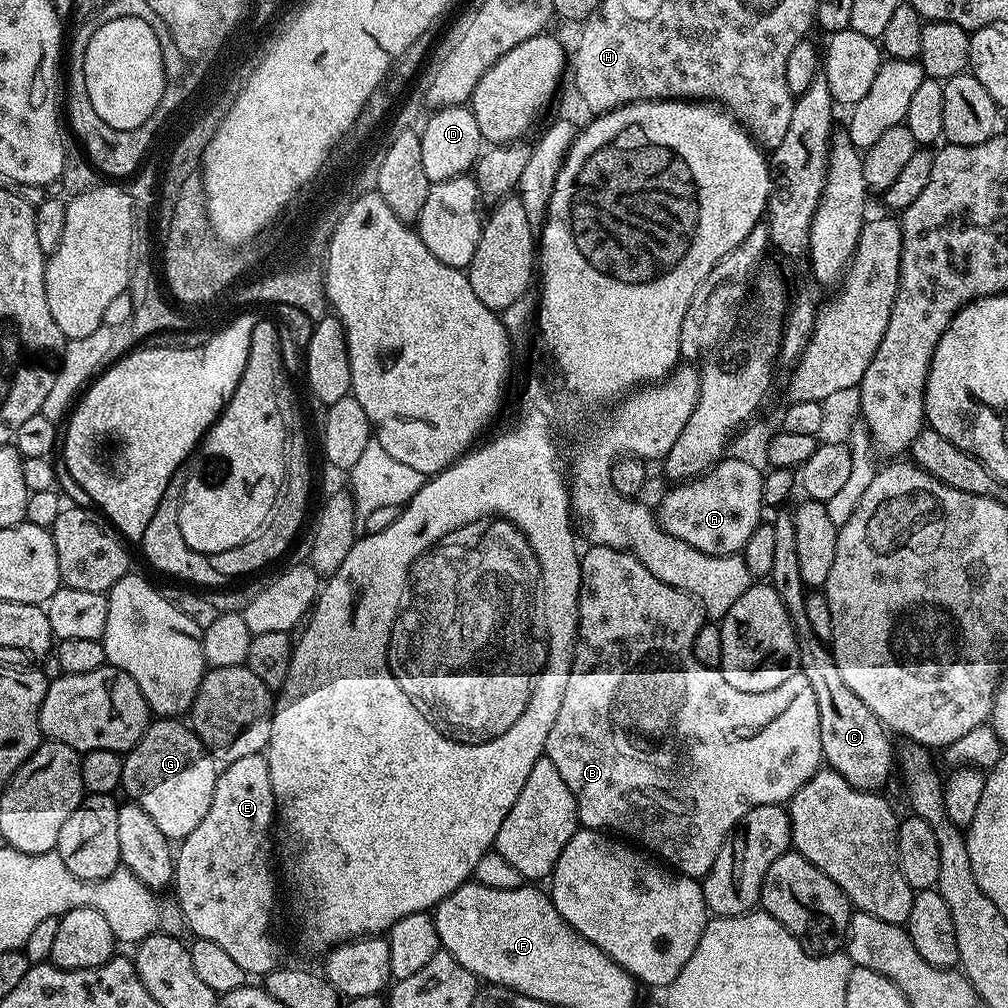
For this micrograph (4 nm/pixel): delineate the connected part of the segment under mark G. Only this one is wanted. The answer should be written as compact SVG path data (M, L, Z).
M156 718L124 756L120 788L131 803L142 806L142 810L150 814L168 840L179 842L206 818L206 810L210 810L214 798L217 775L217 761L183 719Z

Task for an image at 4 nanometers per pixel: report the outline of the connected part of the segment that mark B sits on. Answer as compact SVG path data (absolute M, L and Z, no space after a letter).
M597 544L591 545L587 550L589 552L585 551L580 557L578 638L574 650L574 666L570 670L558 718L550 729L550 735L546 737L544 755L550 758L550 762L554 762L554 766L558 766L558 774L562 774L566 786L570 786L570 794L576 796L578 818L583 827L611 830L632 842L640 839L639 843L653 857L671 866L681 876L703 878L714 866L718 854L725 851L734 829L743 820L744 815L754 810L754 806L783 805L792 799L792 795L815 772L821 771L824 751L818 722L818 698L814 694L814 686L810 686L810 678L806 678L806 674L798 670L793 676L786 678L782 686L774 686L774 690L769 692L750 694L734 690L734 686L726 682L719 668L707 668L702 666L702 662L698 662L698 658L694 658L694 638L706 623L705 613L697 601L682 590L654 578L654 574L650 574L650 570L646 570L646 566L642 566L642 562L638 562L634 554Z

